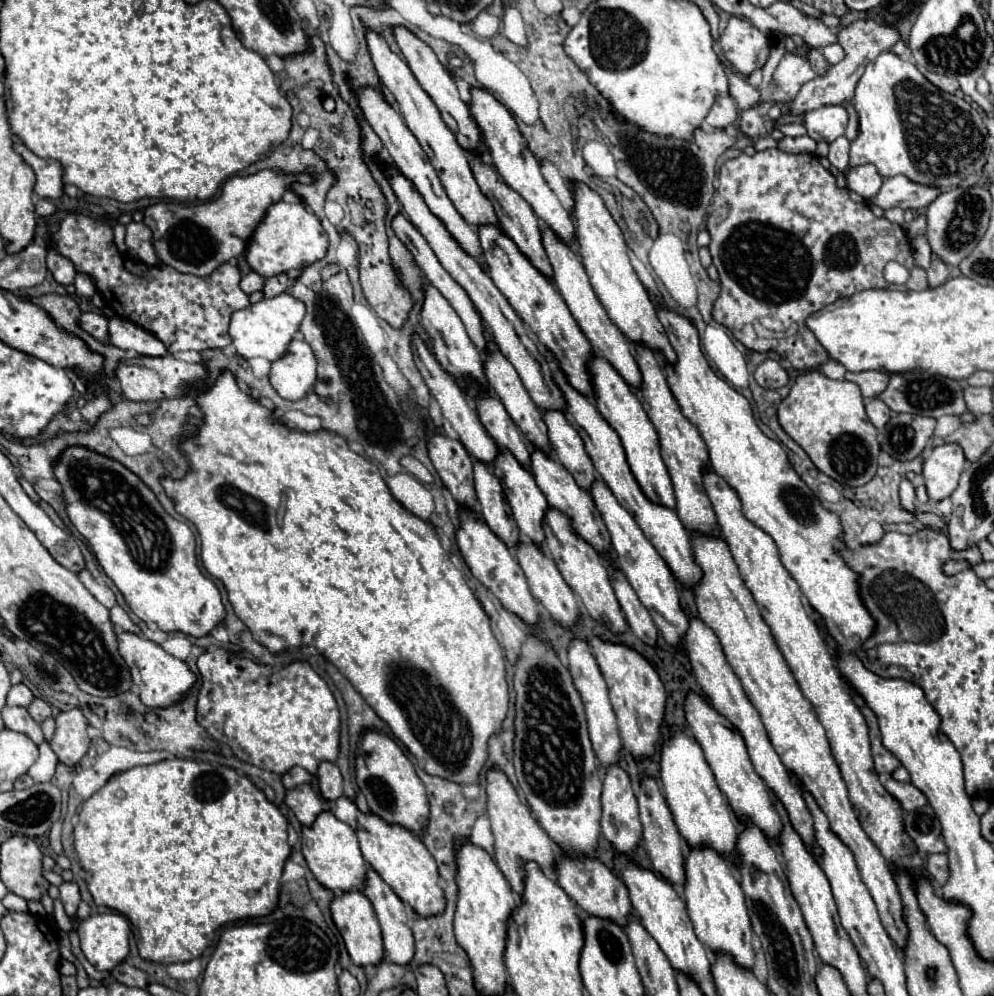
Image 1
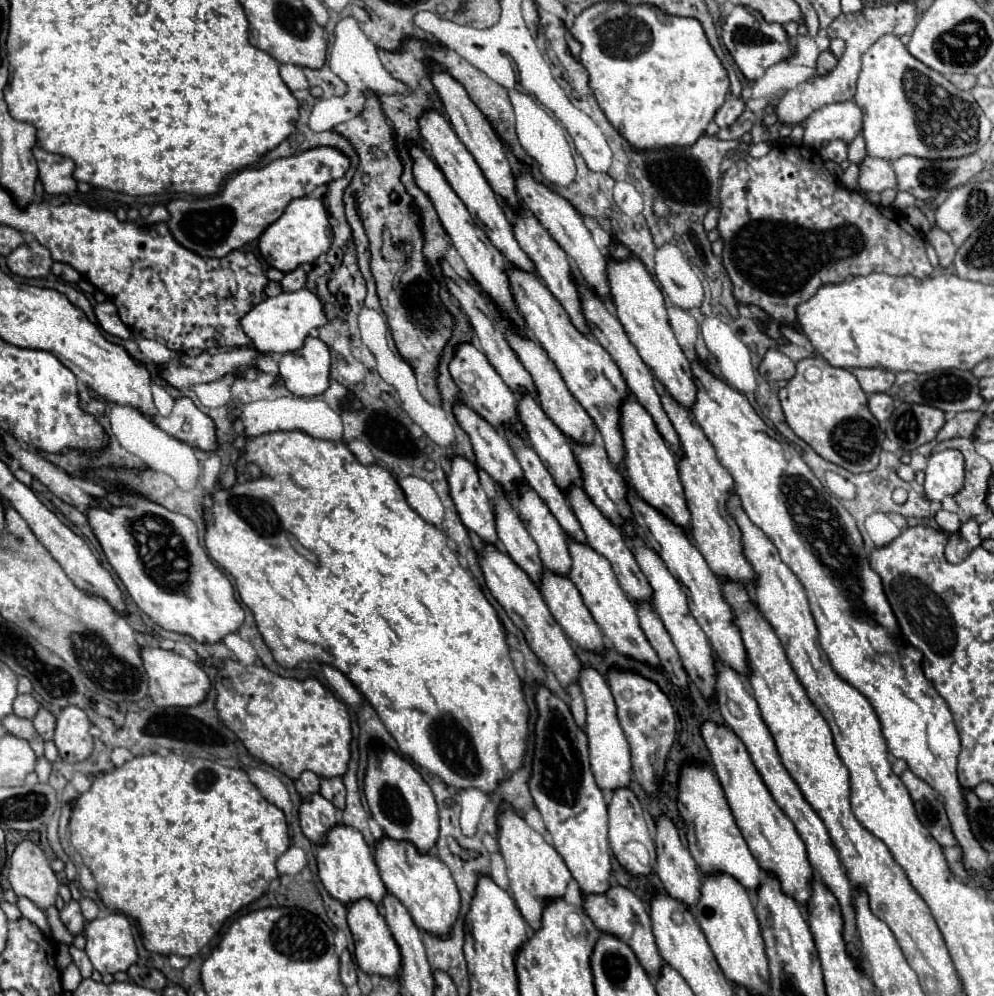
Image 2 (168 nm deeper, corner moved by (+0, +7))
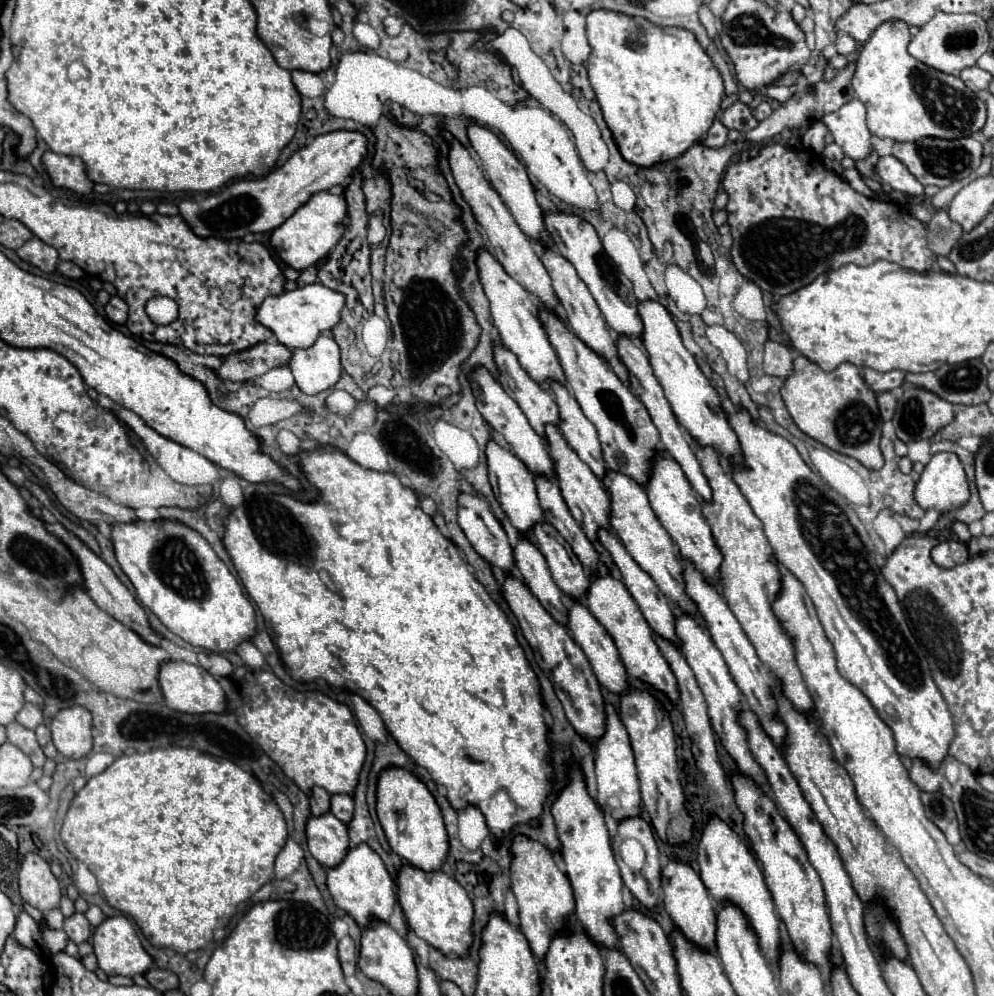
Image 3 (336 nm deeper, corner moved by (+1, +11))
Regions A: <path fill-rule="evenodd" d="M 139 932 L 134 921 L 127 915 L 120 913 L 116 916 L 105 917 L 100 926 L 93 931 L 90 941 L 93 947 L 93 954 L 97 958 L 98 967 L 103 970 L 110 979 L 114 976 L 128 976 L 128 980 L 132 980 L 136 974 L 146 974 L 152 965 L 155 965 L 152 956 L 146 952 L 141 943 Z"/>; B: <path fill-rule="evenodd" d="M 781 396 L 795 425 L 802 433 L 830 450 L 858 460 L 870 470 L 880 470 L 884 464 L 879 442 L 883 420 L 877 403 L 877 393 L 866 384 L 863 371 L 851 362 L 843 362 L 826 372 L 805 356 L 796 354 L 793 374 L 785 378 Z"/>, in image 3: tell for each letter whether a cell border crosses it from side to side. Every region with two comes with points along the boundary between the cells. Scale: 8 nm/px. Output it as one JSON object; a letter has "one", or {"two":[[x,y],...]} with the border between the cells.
{"A":"one","B":"one"}

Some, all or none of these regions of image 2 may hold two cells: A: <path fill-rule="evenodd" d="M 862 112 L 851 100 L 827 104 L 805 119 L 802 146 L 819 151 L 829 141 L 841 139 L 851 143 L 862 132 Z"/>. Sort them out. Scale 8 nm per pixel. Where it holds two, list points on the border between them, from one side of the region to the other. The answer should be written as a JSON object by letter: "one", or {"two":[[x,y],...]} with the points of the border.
{"A":"one"}

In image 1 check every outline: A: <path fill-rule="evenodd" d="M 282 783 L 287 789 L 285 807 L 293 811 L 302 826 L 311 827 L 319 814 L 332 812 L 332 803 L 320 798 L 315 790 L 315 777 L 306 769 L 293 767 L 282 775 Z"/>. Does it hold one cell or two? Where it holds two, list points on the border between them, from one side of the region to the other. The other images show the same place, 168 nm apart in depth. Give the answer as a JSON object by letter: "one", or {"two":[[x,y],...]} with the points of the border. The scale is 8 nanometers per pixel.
{"A":{"two":[[314,785],[304,783],[287,790]]}}

